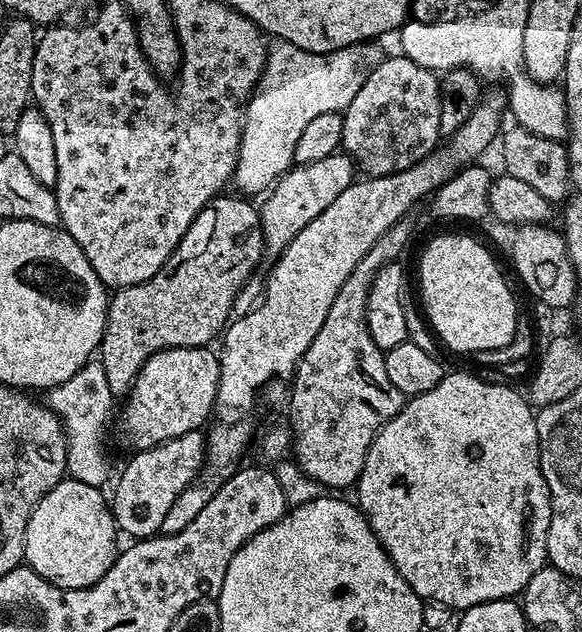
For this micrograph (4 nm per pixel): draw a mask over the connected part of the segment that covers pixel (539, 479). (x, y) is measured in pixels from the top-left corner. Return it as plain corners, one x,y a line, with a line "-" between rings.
446,372
445,378
431,391
418,397
408,398
405,406
388,421
375,435
371,447
365,456
363,471
355,486
355,504
369,521
373,533
381,546
387,551
391,563
403,575
403,579
419,595
422,602
438,601
449,609
464,611
479,603
504,601
524,594
527,583
540,569
546,568
549,552
547,551
547,531
551,527
551,499
549,488
543,479
541,470
541,452
539,451
539,431
534,406
524,396
521,397
512,389
512,384
496,385
485,382
476,372

